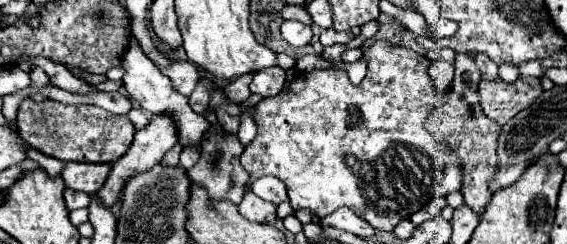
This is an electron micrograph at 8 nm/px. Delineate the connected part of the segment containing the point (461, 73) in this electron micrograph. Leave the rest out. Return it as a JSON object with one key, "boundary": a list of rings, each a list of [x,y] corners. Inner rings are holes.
{"boundary":[[[456,55],[456,75],[452,81],[452,89],[448,93],[448,101],[438,107],[428,117],[428,131],[436,135],[436,139],[444,139],[452,151],[462,159],[464,167],[464,187],[462,195],[468,207],[472,207],[474,213],[482,215],[486,205],[492,199],[490,181],[496,175],[498,169],[498,137],[502,133],[502,125],[494,119],[488,119],[480,107],[480,95],[478,95],[478,83],[480,83],[480,69],[474,65],[472,57],[468,55]]]}

